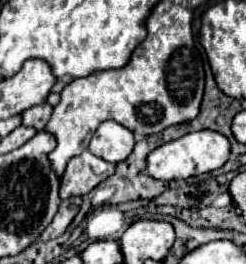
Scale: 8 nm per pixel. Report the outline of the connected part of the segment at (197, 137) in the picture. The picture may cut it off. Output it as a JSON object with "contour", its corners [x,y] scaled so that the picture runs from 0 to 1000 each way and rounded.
{"contour":[[[829,489],[829,496],[797,496],[797,504],[764,504],[732,527],[683,534],[659,557],[626,564],[602,587],[602,655],[626,678],[659,678],[659,686],[691,686],[691,678],[764,678],[789,663],[821,663],[870,640],[894,640],[935,587],[935,534],[927,519],[911,519],[886,496],[862,489]]]}

